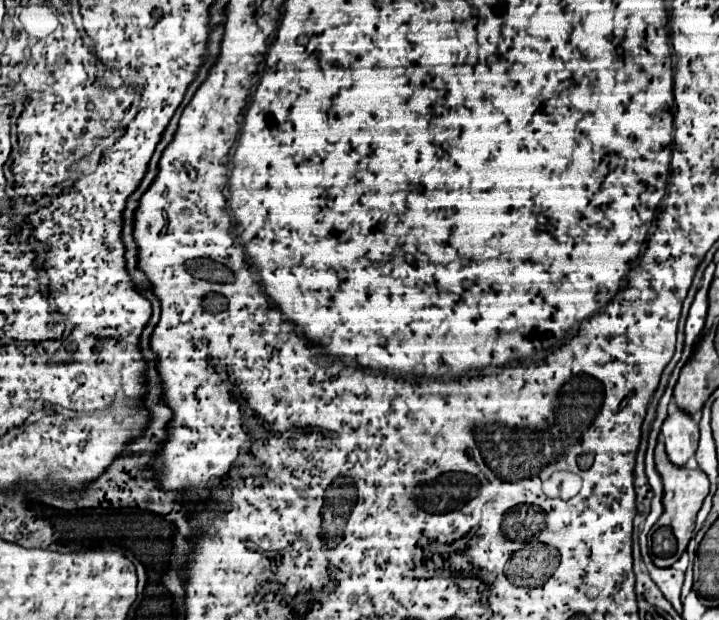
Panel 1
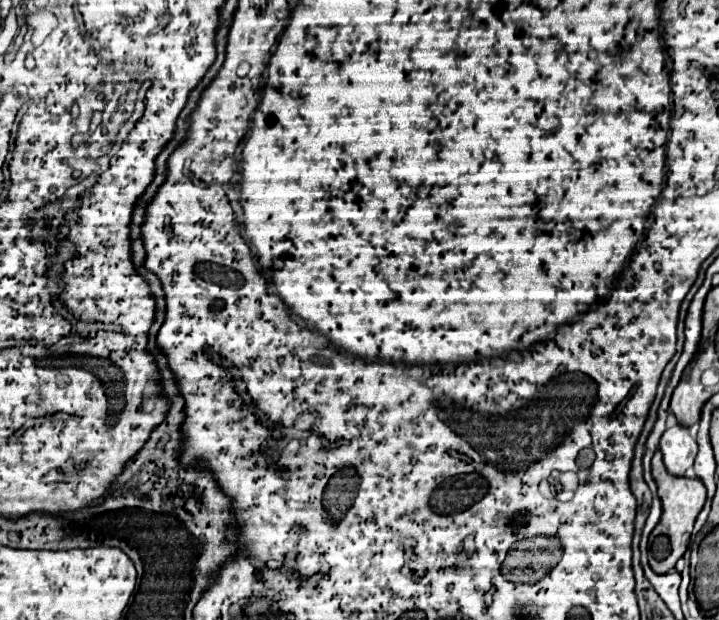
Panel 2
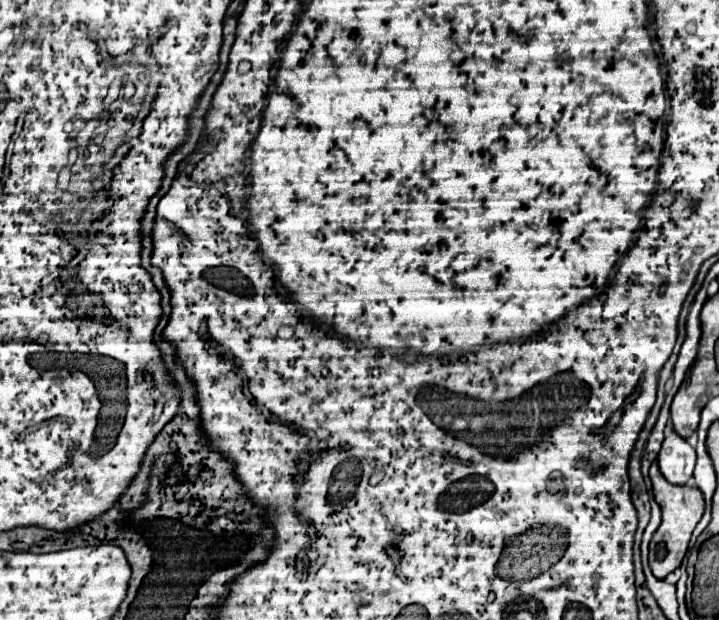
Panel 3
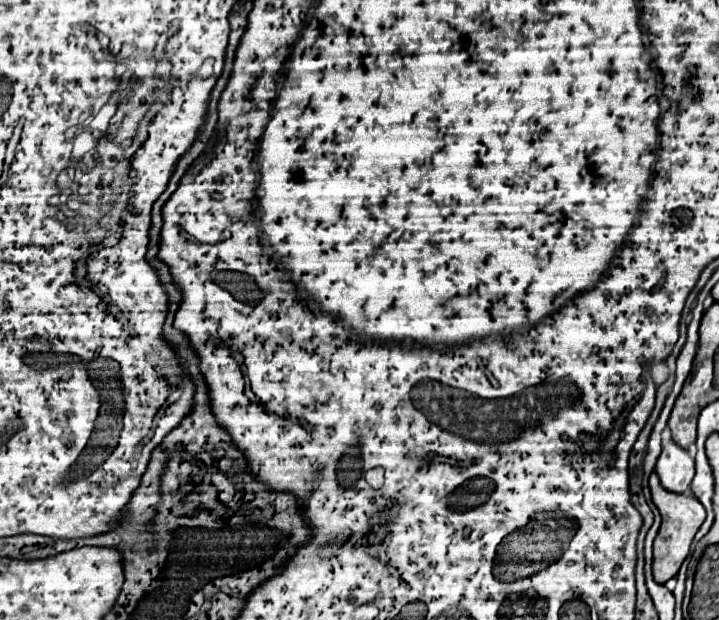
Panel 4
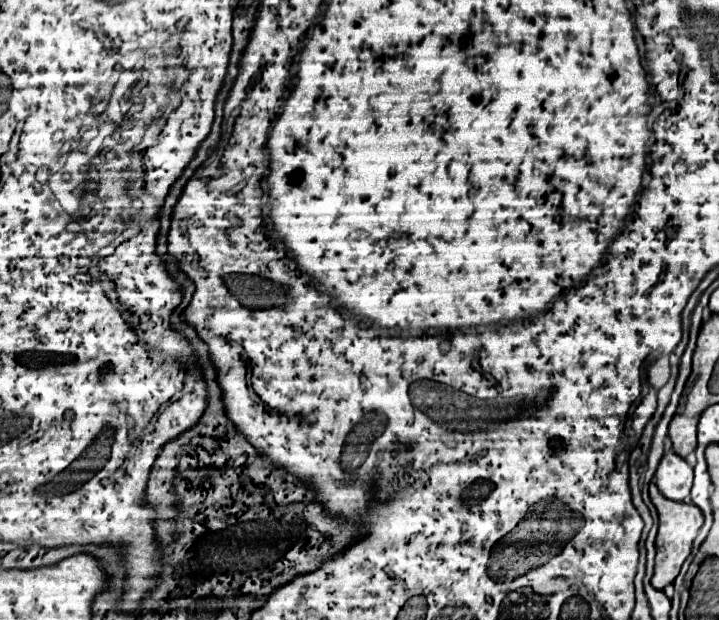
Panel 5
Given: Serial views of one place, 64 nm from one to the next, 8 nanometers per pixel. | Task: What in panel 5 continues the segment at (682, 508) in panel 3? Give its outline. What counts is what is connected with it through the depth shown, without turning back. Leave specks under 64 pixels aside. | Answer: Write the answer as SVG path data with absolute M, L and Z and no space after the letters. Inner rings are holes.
M650 484L650 500L656 506L658 520L660 520L658 536L656 536L656 570L652 576L652 586L656 590L664 590L668 584L674 582L684 560L692 552L692 542L702 526L702 512L696 506L688 506L686 502L670 502L658 492L656 484Z

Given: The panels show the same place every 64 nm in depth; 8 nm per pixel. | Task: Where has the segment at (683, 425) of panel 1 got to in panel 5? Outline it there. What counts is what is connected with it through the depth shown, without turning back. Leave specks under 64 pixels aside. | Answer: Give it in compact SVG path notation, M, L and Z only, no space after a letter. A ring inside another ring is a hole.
M666 450L656 470L654 482L666 498L674 502L684 502L692 488L692 476L694 476L694 470L688 466L688 462L682 460L672 450Z

